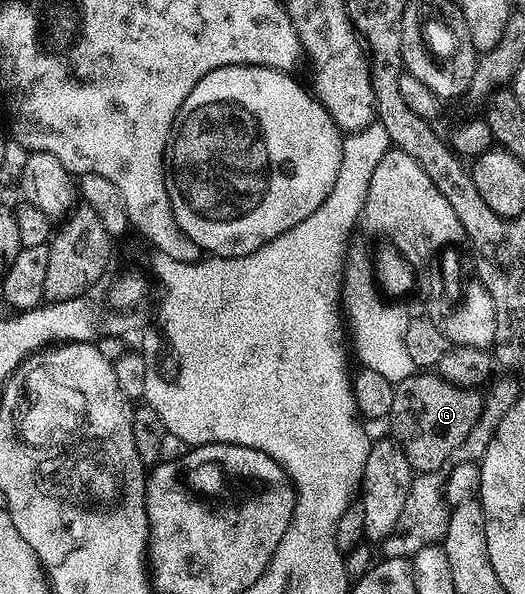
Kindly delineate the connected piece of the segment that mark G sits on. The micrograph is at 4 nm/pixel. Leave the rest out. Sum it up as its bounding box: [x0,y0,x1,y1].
[388,371,484,474]

